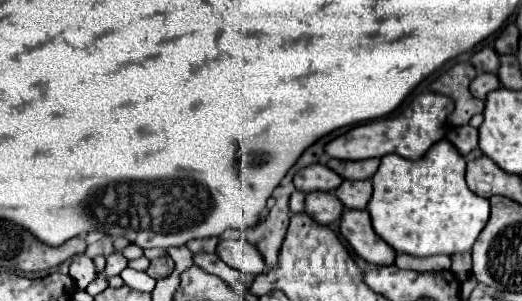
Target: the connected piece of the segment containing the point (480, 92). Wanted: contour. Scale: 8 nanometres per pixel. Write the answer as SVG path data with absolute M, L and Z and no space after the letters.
M479 74L473 82L471 82L471 94L473 96L477 96L477 98L481 98L481 100L485 100L485 96L489 94L489 92L493 92L495 88L499 88L501 86L501 82L499 82L499 78L497 78L497 74Z

